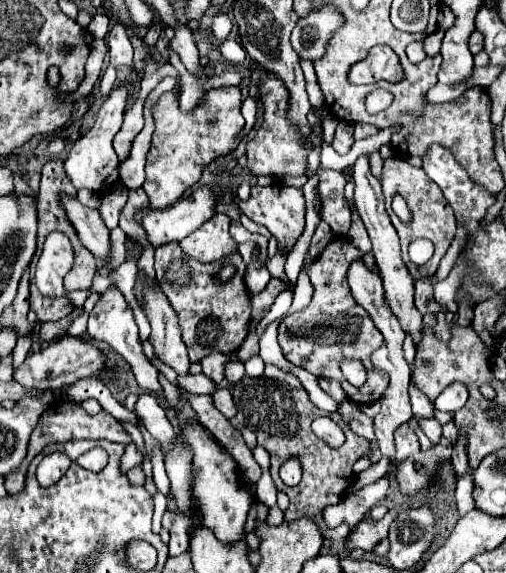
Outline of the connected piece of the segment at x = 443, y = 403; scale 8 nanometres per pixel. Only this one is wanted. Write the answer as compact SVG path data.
M451 383L435 401L433 401L433 405L435 405L435 409L439 409L439 411L457 411L457 409L461 409L463 405L465 405L465 401L467 401L467 387L463 385L463 383Z

